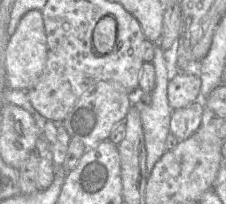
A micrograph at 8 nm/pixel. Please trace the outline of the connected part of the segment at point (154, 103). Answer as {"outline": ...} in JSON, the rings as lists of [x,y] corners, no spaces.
{"outline":[[[156,46],[153,59],[156,83],[150,104],[137,102],[142,122],[146,149],[147,180],[155,164],[166,153],[166,139],[170,133],[170,120],[173,110],[168,103],[168,70],[161,47]]]}

